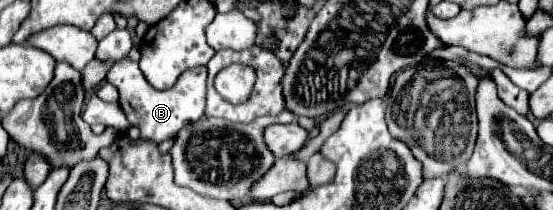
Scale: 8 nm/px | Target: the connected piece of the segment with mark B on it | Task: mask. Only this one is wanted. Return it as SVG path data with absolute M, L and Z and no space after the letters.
M121 59L109 69L107 81L117 87L119 105L125 111L129 123L139 129L143 141L153 141L159 145L165 139L173 139L185 125L195 123L205 113L205 81L207 81L205 67L189 69L177 79L177 83L171 89L157 91L147 83L137 63L133 63L131 59Z

